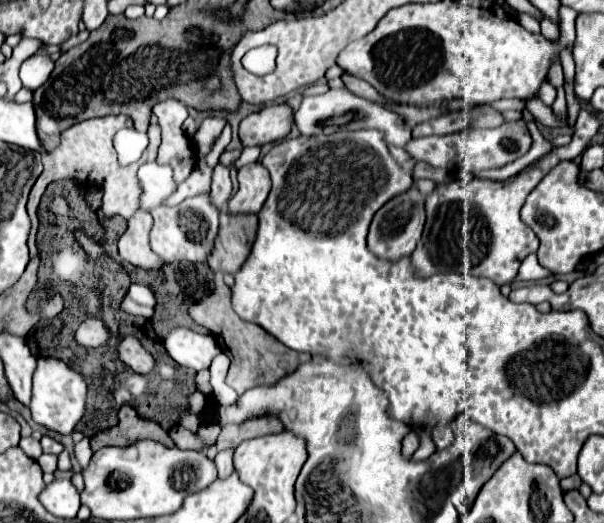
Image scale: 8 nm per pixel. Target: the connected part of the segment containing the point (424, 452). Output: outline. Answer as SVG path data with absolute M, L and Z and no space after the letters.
M413 428L417 434L419 434L419 438L421 438L421 446L417 448L417 452L411 456L415 462L419 462L419 460L427 460L433 452L435 452L435 444L433 444L433 440L431 440L431 432L429 432L429 428L421 428L421 430L417 430L417 428Z

